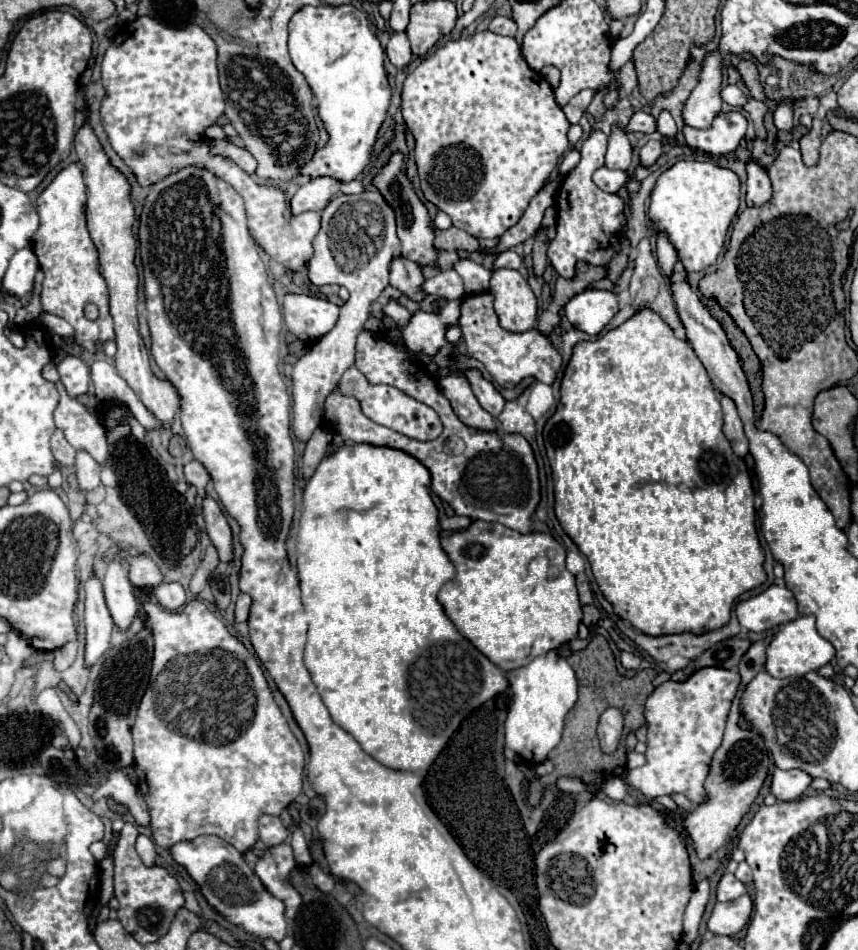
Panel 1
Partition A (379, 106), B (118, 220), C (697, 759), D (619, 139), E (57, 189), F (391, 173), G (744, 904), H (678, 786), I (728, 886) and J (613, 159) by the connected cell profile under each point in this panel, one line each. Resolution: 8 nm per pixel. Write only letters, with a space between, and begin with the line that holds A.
A
B
C H
D J
E
F
G
I

